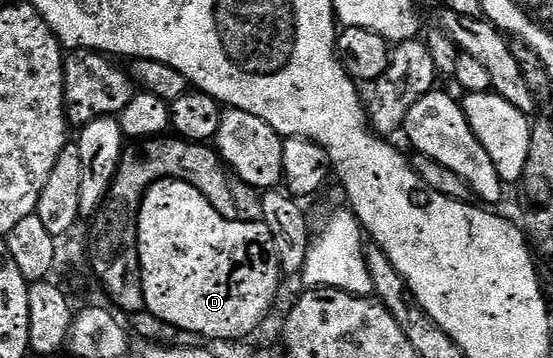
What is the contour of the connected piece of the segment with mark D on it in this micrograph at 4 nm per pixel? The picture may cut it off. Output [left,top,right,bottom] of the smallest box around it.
[138,178,284,340]

